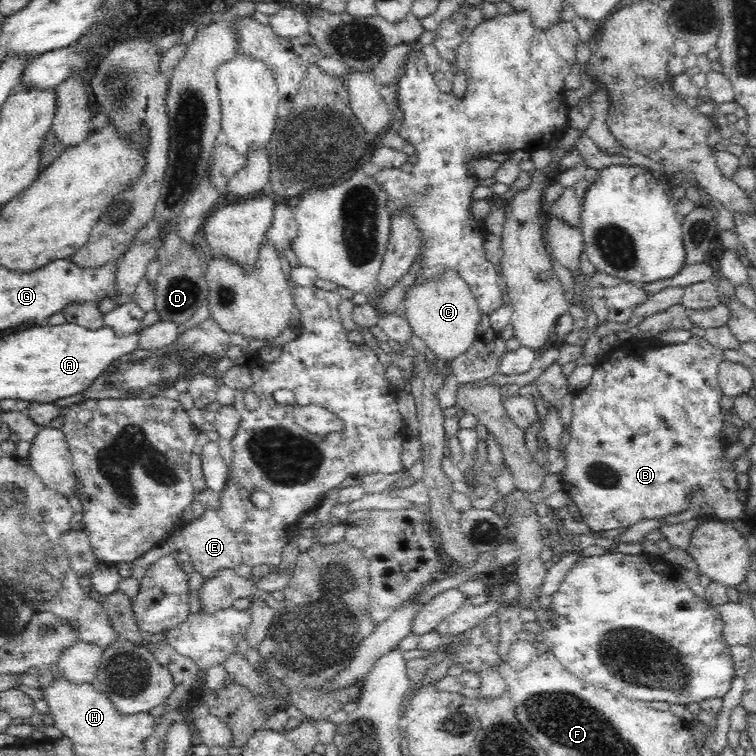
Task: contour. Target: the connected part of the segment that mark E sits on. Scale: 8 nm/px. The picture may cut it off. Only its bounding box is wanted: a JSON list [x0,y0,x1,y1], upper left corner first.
[180,509,243,580]

